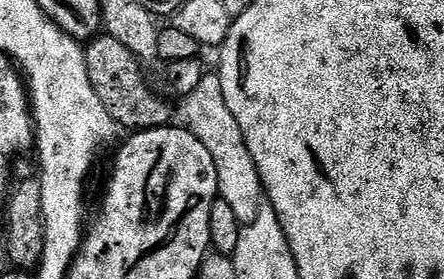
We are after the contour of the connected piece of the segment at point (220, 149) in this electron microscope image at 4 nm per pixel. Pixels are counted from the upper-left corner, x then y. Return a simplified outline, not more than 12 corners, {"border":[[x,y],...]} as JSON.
{"border":[[221,76],[185,101],[188,128],[216,163],[219,198],[240,224],[264,190]]}

